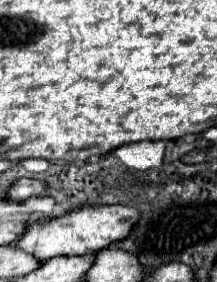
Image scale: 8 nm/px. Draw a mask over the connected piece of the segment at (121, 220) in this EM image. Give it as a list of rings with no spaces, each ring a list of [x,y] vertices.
[[[93,206],[79,208],[61,218],[49,218],[43,222],[35,222],[29,226],[29,232],[17,242],[17,248],[31,252],[41,260],[49,260],[55,256],[75,256],[75,254],[95,254],[99,250],[109,248],[113,242],[125,240],[129,232],[137,224],[137,210],[131,206]]]

